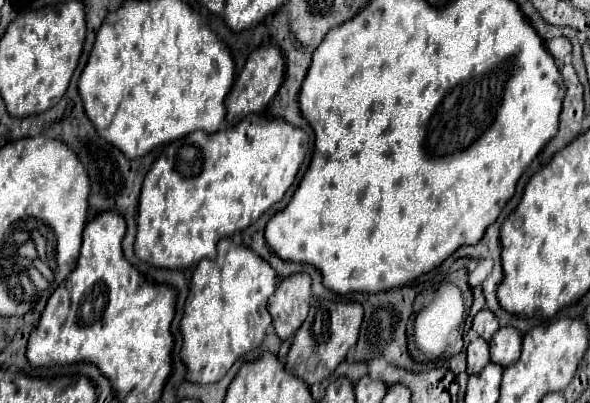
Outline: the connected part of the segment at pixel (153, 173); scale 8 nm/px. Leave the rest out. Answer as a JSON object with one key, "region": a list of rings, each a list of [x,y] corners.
{"region":[[[247,115],[239,125],[219,129],[211,135],[193,131],[191,135],[169,143],[143,181],[135,239],[137,257],[161,269],[189,269],[197,265],[199,259],[215,255],[219,239],[247,229],[273,203],[283,199],[297,177],[305,153],[307,135],[301,129],[283,119],[267,119],[263,115]]]}

